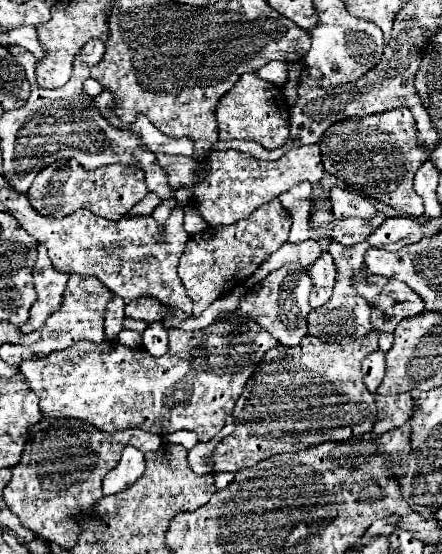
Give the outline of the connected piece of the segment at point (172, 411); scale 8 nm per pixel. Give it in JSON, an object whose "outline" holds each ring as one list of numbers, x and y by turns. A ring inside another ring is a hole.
{"outline":[[219,321,199,331,171,329,169,333,169,351,163,357,153,357,143,347,127,347,115,339,105,339,101,343,81,341,43,359,23,361,19,371,27,377,31,391,39,395,39,405,45,417,81,419,107,433,119,429,143,429,165,437,173,431,187,429,195,431,199,441,211,441,225,427,225,419,233,413,235,401,239,399,257,363,271,347,277,345,277,341,255,321,245,321,239,325]]}

